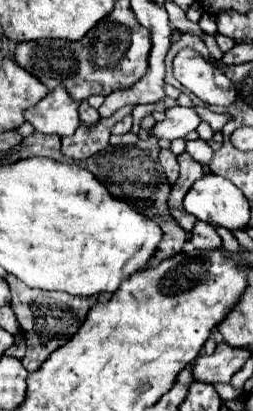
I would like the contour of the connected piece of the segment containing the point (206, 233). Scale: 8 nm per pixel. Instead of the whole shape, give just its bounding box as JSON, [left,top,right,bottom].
[191,221,221,249]

